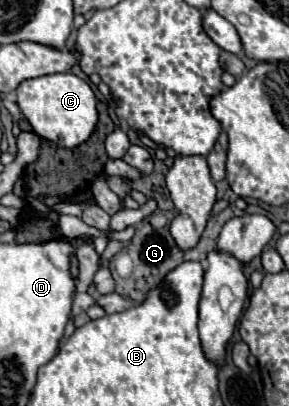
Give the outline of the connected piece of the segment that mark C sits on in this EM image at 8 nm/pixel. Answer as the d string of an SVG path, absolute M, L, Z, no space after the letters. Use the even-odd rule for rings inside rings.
M71 72L23 80L17 88L17 104L25 120L41 138L63 148L83 144L97 124L97 98L85 80Z

